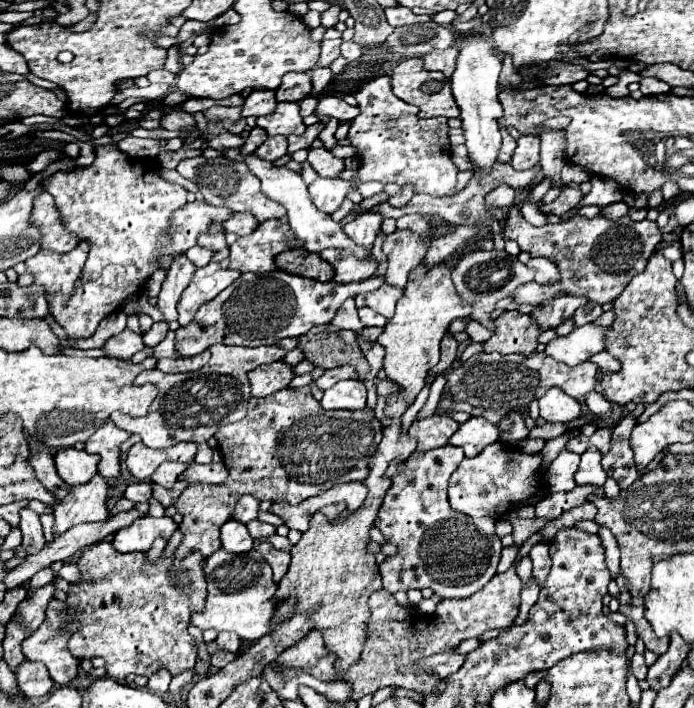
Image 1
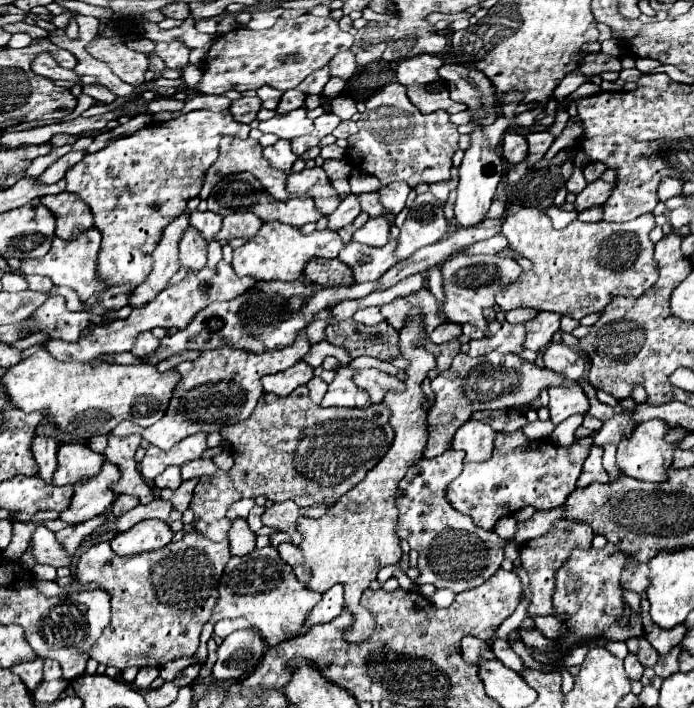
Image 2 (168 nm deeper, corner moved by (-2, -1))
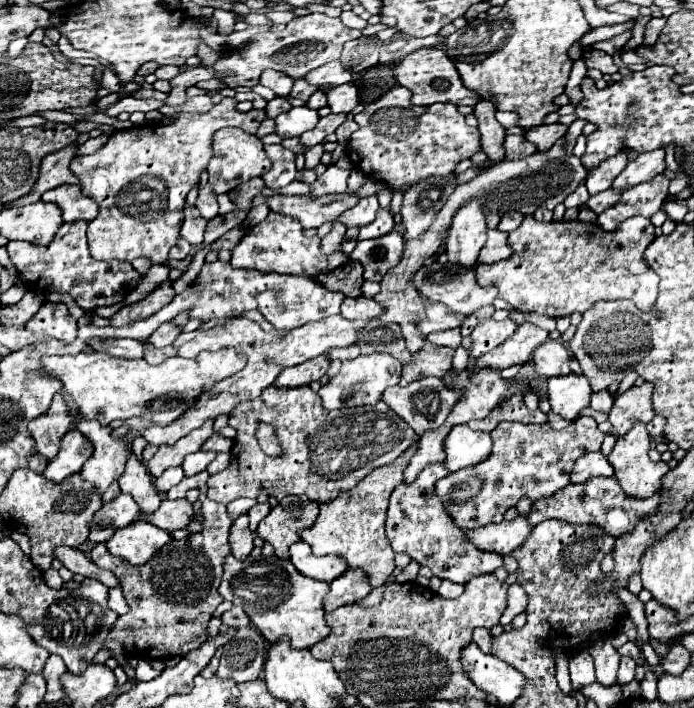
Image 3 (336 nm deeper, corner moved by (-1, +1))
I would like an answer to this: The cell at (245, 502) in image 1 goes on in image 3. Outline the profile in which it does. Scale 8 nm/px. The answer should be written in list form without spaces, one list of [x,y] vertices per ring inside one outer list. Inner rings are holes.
[[[238,498],[238,500],[232,500],[232,502],[228,504],[228,516],[230,516],[230,520],[236,520],[240,514],[246,514],[248,508],[254,506],[254,504],[256,504],[256,500],[252,500],[252,498]]]

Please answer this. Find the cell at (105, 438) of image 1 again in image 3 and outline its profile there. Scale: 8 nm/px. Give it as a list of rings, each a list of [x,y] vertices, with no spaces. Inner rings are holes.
[[[130,450],[128,462],[126,462],[126,472],[122,474],[122,478],[118,482],[120,482],[120,490],[124,494],[130,494],[138,502],[140,510],[154,512],[158,508],[160,496],[152,484],[150,474],[146,472],[144,464],[136,458],[134,450]]]

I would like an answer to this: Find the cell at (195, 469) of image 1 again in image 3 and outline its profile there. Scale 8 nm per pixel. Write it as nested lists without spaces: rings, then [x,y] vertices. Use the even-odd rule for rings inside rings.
[[[198,450],[198,452],[190,454],[190,456],[186,456],[186,460],[182,464],[184,476],[194,476],[194,474],[206,470],[206,466],[214,460],[214,456],[216,456],[214,452],[204,452],[204,450]]]

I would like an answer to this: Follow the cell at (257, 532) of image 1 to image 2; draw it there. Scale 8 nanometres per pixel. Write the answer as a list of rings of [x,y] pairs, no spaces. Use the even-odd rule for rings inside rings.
[[[253,506],[253,510],[251,510],[251,514],[249,514],[249,518],[247,518],[247,522],[249,522],[249,528],[253,530],[253,532],[257,532],[263,524],[261,524],[261,514],[265,512],[265,506]]]

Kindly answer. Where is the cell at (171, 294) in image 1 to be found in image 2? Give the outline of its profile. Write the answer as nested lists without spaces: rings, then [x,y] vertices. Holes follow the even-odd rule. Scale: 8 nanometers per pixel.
[[[193,226],[187,228],[187,234],[183,234],[183,238],[179,242],[179,262],[189,272],[205,268],[205,262],[207,262],[207,240]]]

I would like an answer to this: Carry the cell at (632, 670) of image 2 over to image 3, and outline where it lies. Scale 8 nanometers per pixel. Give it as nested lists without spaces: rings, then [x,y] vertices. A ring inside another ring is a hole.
[[[622,656],[618,668],[618,682],[628,684],[630,680],[634,680],[634,670],[636,670],[636,662],[630,656]]]

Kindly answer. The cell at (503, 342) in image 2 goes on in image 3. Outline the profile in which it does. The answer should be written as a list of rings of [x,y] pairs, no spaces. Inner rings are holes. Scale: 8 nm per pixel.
[[[492,318],[480,322],[480,324],[474,328],[474,332],[470,334],[472,346],[470,346],[470,350],[468,350],[468,356],[470,356],[470,358],[480,358],[480,356],[484,356],[486,352],[490,352],[490,350],[494,350],[496,346],[500,346],[506,338],[510,338],[516,330],[518,330],[518,326],[516,326],[510,318],[506,318],[506,320],[502,320],[502,322],[496,322],[496,320],[492,320]]]

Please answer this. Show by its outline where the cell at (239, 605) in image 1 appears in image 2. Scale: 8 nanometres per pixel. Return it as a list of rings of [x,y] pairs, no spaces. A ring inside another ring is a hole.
[[[265,546],[243,558],[233,556],[227,562],[219,582],[219,602],[213,610],[211,624],[221,618],[243,616],[251,622],[251,628],[261,632],[267,646],[277,646],[279,642],[297,636],[307,622],[307,614],[319,600],[321,594],[307,590],[307,586],[295,578],[291,566],[279,558],[279,552],[273,546]]]

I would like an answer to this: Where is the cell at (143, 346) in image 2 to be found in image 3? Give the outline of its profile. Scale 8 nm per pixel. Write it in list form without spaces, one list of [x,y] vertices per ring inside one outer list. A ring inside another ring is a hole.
[[[166,322],[166,324],[160,324],[158,330],[152,332],[152,336],[148,338],[148,342],[150,342],[152,346],[156,346],[156,348],[164,348],[164,346],[172,344],[180,332],[182,332],[182,328]]]

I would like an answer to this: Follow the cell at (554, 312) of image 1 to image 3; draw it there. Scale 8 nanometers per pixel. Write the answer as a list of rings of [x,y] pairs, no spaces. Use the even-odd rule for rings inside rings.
[[[522,324],[510,340],[488,352],[486,356],[474,360],[476,368],[484,368],[490,364],[490,368],[508,368],[514,364],[524,364],[532,358],[534,350],[548,340],[548,330],[542,330],[534,324]]]

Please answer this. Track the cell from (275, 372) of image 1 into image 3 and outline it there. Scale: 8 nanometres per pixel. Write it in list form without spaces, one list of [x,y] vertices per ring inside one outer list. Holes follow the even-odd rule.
[[[318,356],[314,360],[306,360],[294,368],[282,370],[282,374],[274,380],[274,386],[278,388],[298,388],[304,384],[310,384],[312,380],[320,380],[328,370],[328,358]]]

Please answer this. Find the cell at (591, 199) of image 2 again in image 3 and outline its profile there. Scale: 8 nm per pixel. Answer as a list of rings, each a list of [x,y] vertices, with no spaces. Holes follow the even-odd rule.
[[[652,150],[646,154],[638,154],[634,162],[628,162],[628,166],[618,174],[618,178],[612,182],[612,188],[618,192],[624,192],[640,182],[652,180],[656,174],[664,172],[664,150]]]

